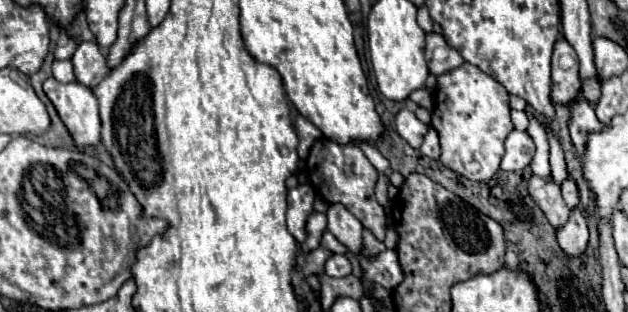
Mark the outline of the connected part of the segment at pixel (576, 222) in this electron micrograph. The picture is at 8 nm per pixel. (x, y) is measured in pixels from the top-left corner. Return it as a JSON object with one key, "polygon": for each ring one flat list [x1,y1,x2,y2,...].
{"polygon":[[574,207,570,211,570,219,566,221,566,225,562,225,562,229,556,229,558,233,558,243,560,247,568,253,568,255,580,255,586,249,588,243,588,227,586,227,586,219,580,213,578,207]]}

